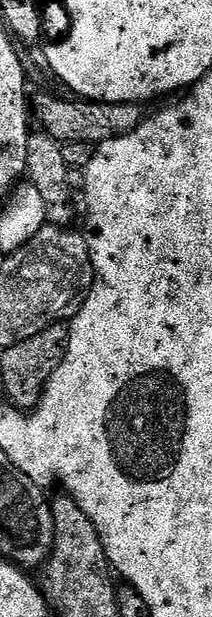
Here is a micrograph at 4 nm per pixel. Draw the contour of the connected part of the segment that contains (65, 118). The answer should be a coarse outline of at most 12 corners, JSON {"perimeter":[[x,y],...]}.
{"perimeter":[[40,95],[39,130],[99,145],[142,122],[141,104]]}

